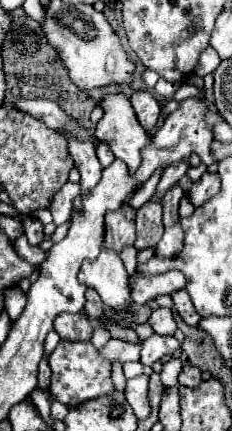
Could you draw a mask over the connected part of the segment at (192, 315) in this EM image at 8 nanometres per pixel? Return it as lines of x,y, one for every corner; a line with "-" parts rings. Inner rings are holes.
181,289
181,291
175,291
171,297
173,297
173,303
175,303
175,309
177,309
179,317
181,317
187,325
191,325
191,327
199,327
201,317
199,317
197,309
193,307
193,301
191,301
189,293
187,293
185,289

